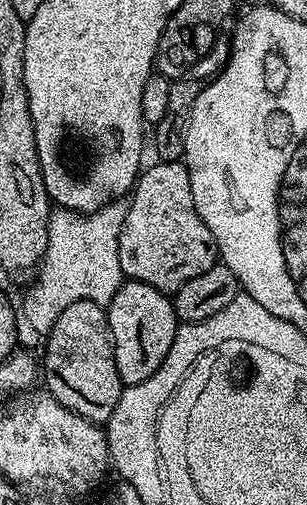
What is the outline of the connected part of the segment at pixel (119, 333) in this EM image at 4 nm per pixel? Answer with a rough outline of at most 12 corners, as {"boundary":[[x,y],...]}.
{"boundary":[[124,279],[106,305],[117,374],[145,382],[180,320],[172,297]]}

